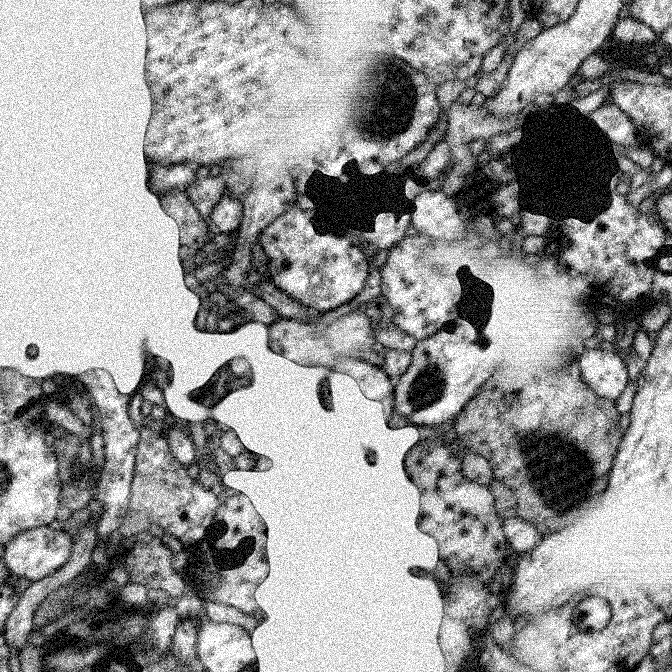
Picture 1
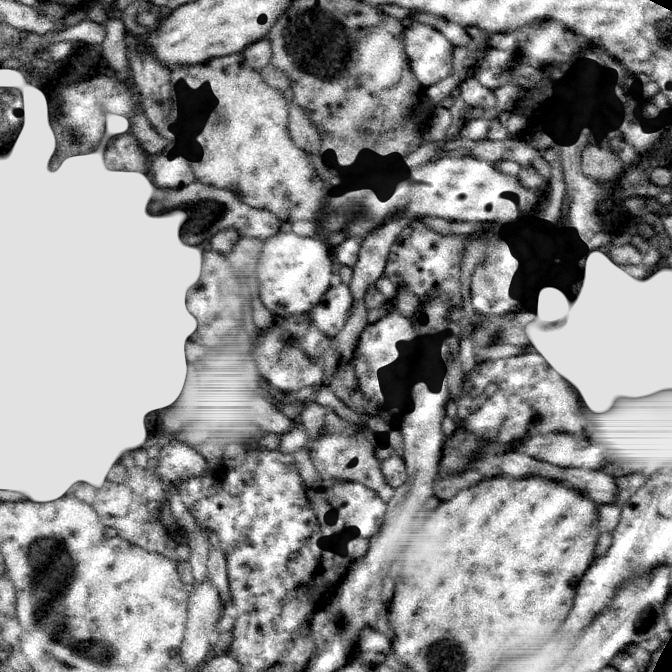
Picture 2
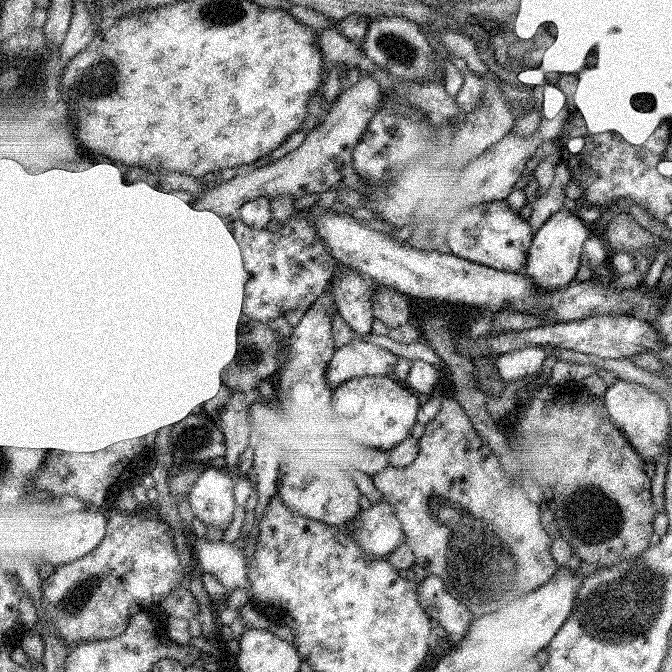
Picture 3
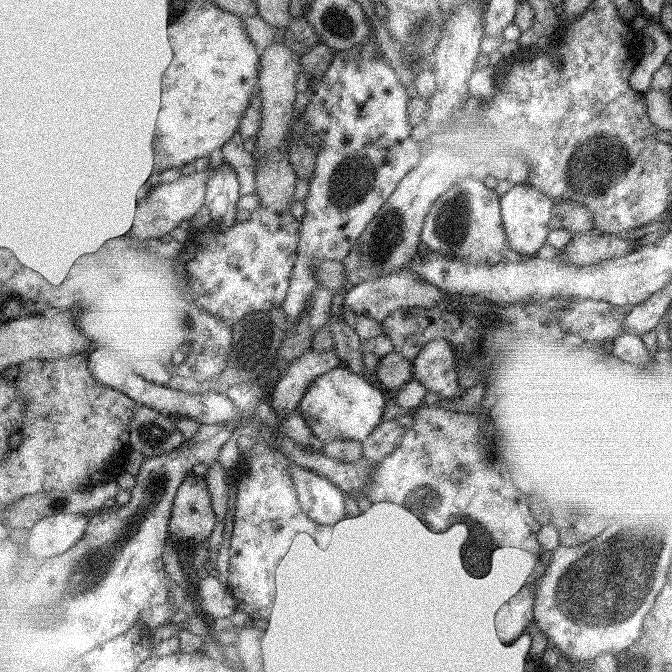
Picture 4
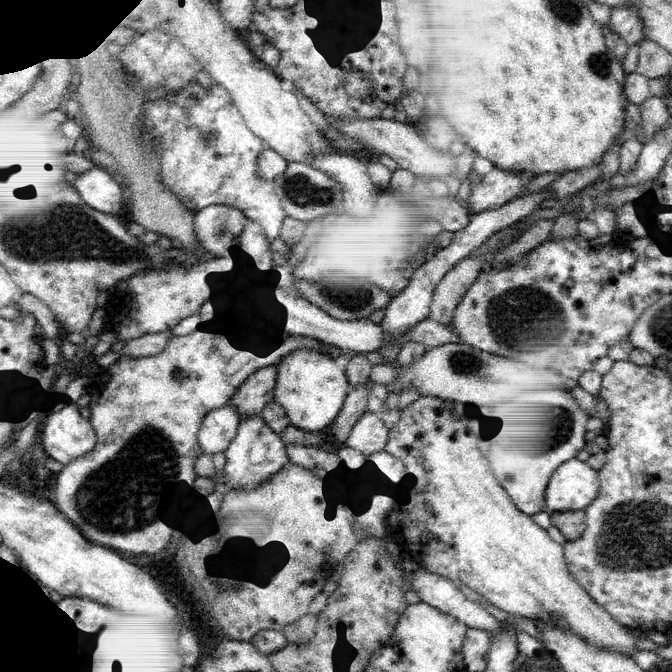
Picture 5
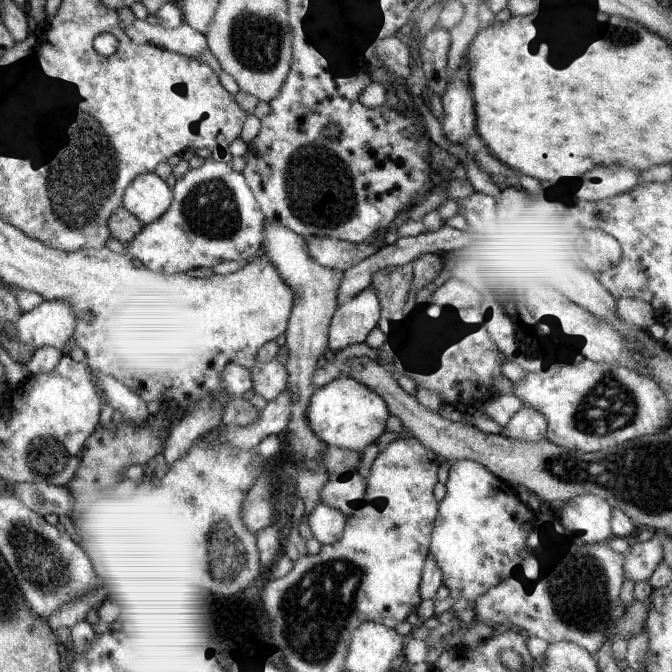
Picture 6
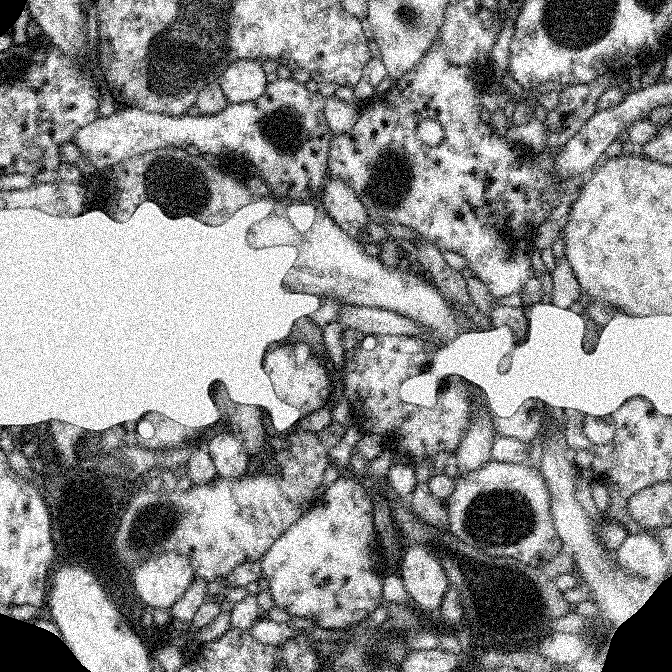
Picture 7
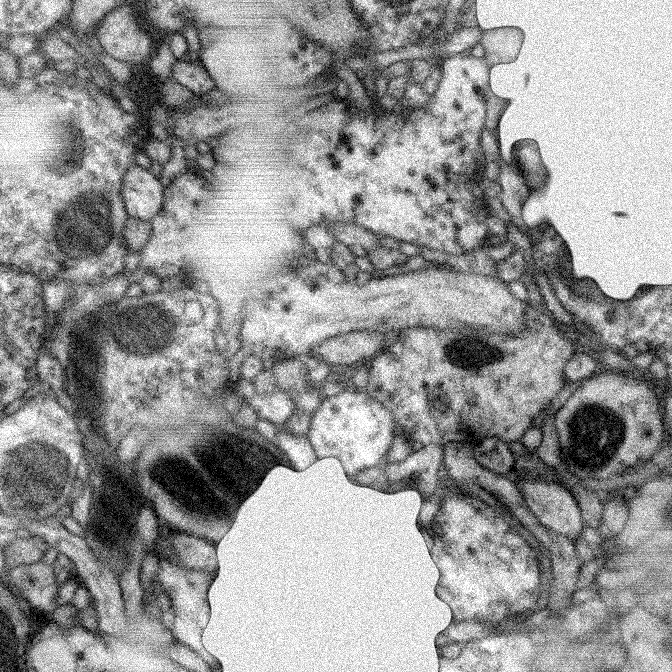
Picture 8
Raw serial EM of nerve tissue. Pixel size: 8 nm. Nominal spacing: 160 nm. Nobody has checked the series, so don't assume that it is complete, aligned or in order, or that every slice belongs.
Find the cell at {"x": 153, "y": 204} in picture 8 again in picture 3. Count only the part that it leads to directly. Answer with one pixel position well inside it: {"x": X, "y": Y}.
{"x": 556, "y": 255}

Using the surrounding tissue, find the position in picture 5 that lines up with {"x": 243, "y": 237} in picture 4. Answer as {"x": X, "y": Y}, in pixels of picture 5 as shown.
{"x": 436, "y": 240}

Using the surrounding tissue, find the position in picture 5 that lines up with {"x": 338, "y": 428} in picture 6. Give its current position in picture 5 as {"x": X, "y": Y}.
{"x": 294, "y": 397}

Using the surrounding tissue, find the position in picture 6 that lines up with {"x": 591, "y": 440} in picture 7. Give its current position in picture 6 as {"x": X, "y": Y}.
{"x": 633, "y": 298}

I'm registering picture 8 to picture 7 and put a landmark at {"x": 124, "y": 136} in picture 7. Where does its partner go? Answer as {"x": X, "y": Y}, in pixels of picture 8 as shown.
{"x": 75, "y": 311}

